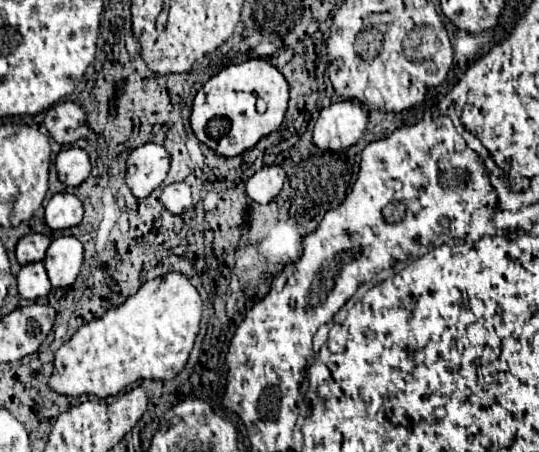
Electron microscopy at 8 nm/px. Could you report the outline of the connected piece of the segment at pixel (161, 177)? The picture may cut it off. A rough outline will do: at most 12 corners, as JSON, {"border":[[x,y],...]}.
{"border":[[157,143],[131,151],[125,181],[137,199],[167,177],[169,153]]}

